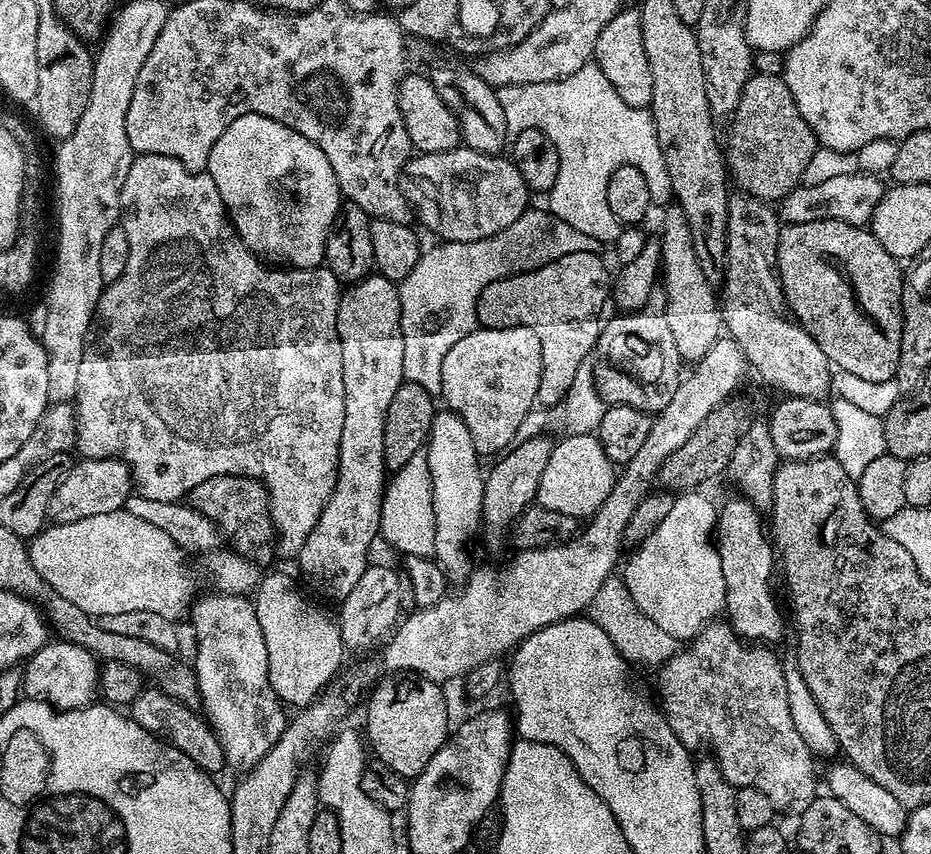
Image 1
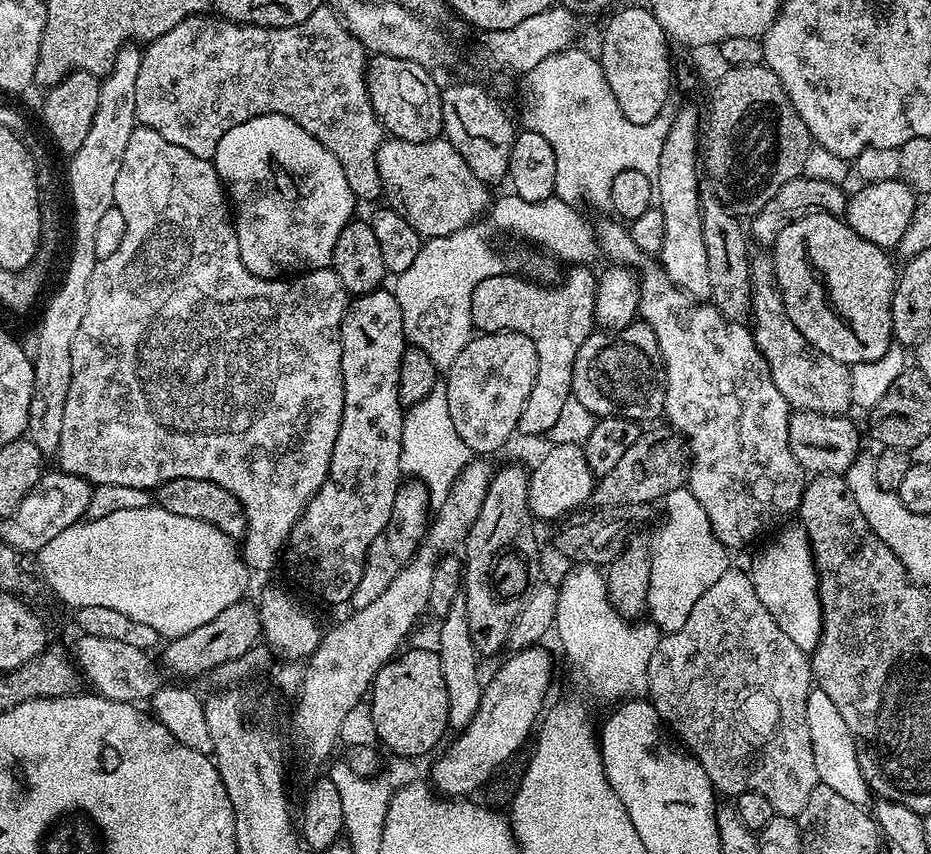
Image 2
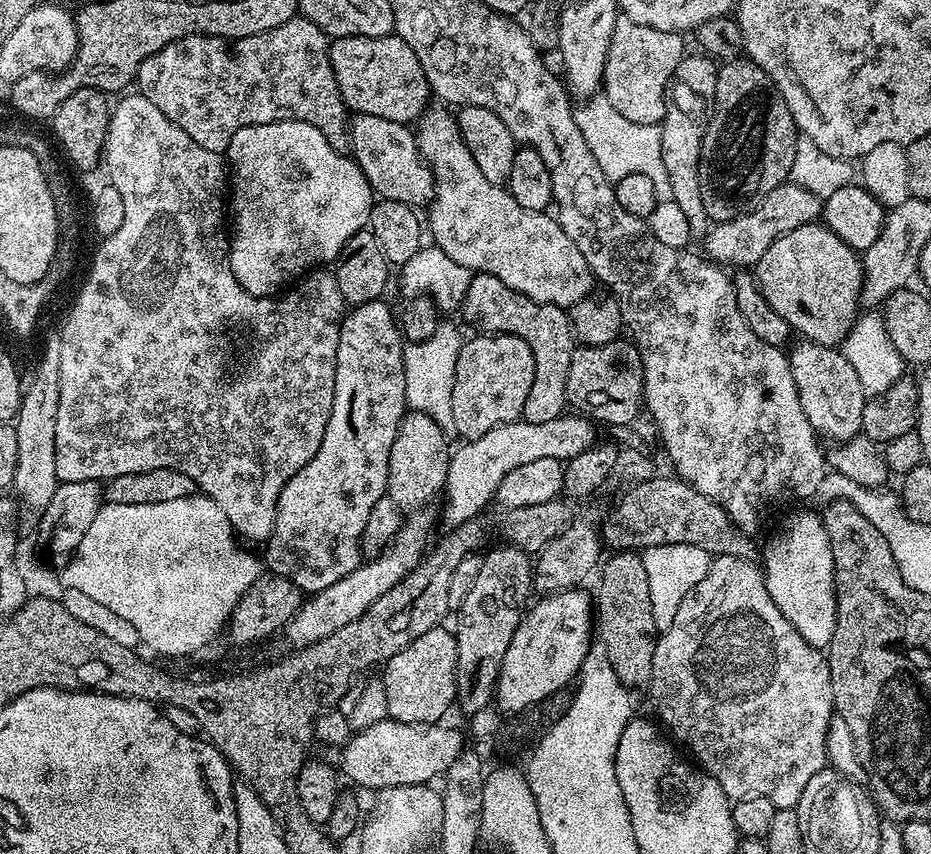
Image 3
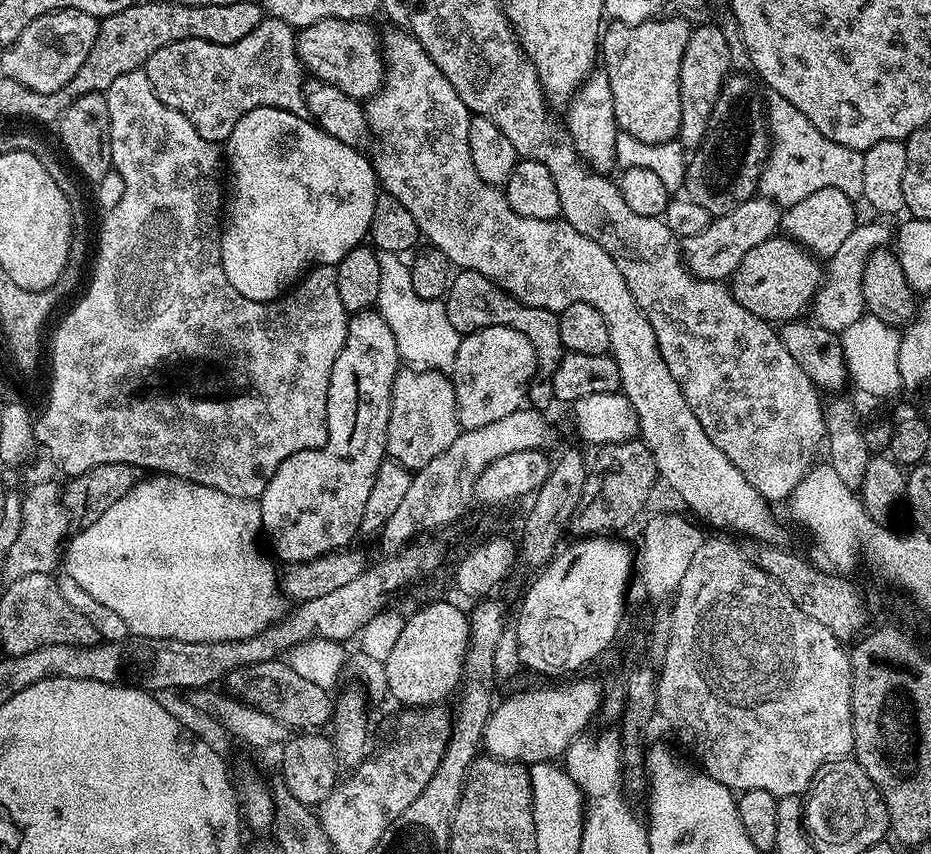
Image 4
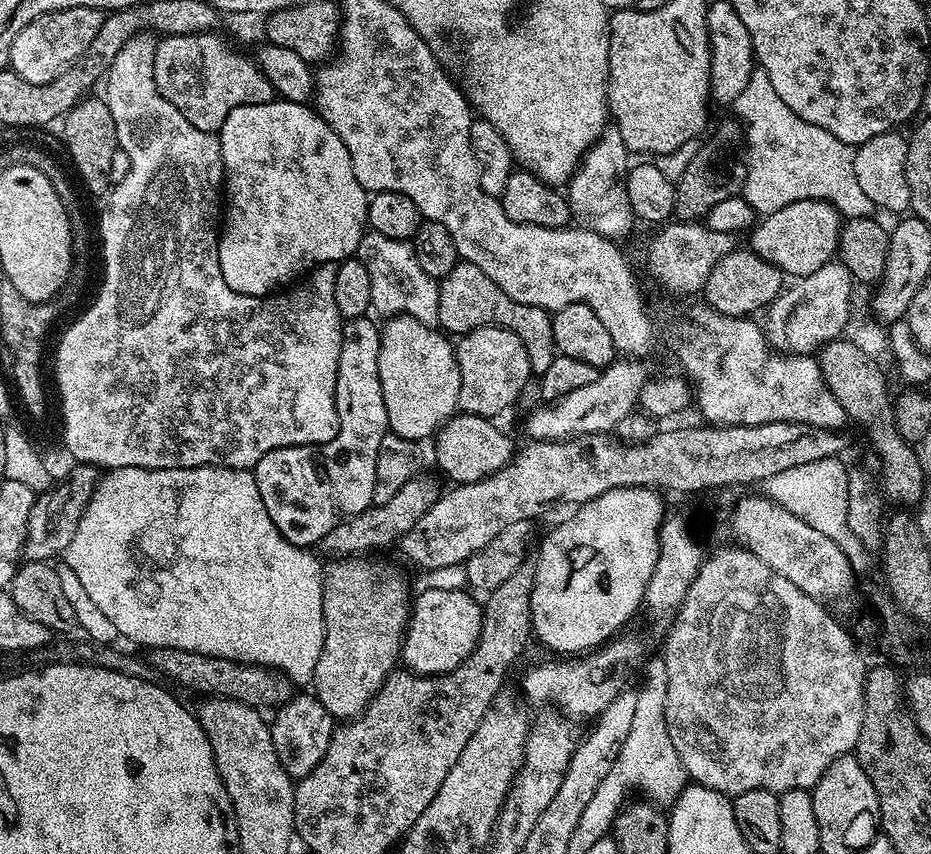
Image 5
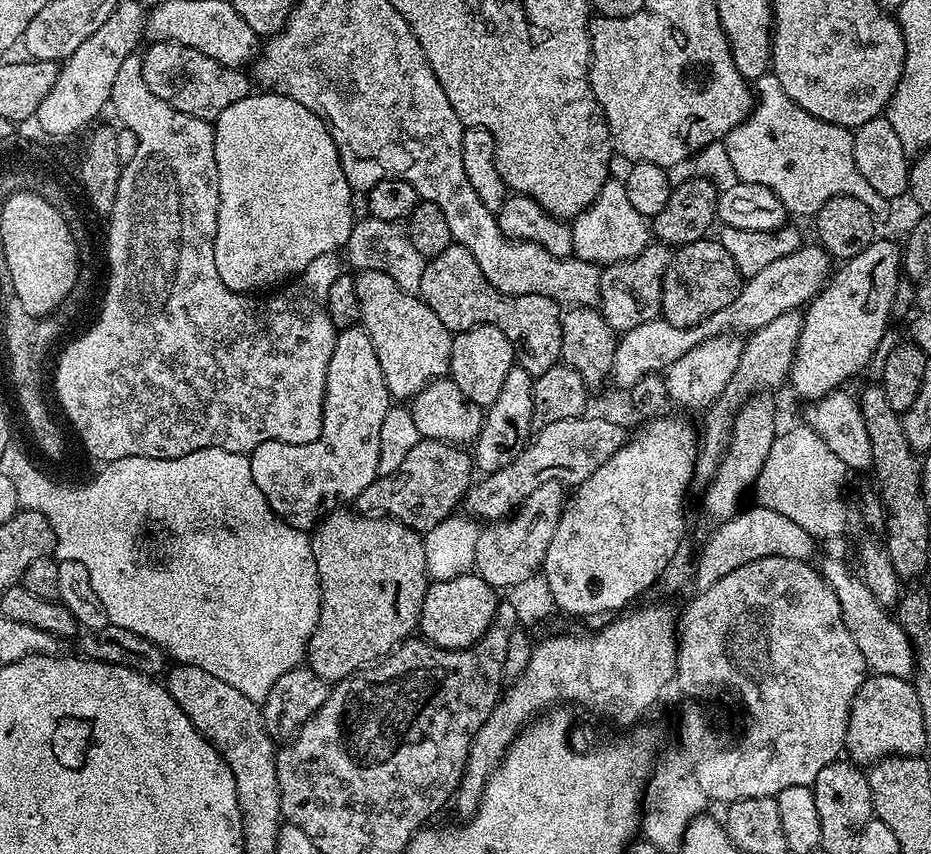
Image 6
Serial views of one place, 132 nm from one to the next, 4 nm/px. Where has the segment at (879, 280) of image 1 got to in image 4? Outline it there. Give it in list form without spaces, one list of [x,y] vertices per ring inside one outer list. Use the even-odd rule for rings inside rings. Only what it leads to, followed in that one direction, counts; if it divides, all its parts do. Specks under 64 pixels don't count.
[[[783,234],[771,236],[766,242],[754,246],[754,250],[749,250],[746,258],[742,258],[742,262],[738,262],[738,266],[732,271],[730,277],[730,287],[738,306],[746,306],[746,310],[750,310],[750,314],[769,322],[801,319],[811,309],[812,299],[816,297],[816,291],[820,288],[821,283],[821,261],[796,241],[788,239]]]

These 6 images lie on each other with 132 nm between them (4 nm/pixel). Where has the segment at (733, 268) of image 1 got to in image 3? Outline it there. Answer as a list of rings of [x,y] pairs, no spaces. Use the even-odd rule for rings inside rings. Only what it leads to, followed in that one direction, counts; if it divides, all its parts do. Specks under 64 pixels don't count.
[[[805,339],[799,343],[791,345],[792,352],[790,348],[787,353],[788,365],[790,374],[794,374],[794,386],[798,386],[798,402],[802,402],[802,410],[806,410],[806,418],[810,418],[810,426],[816,431],[817,437],[825,441],[828,439],[828,442],[839,442],[861,435],[866,397],[857,371],[839,347],[815,344]]]

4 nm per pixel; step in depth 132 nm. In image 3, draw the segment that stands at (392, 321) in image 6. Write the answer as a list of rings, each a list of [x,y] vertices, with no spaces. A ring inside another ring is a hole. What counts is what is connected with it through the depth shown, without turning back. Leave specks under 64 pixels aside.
[[[409,411],[400,423],[394,446],[390,446],[390,466],[388,467],[388,490],[386,495],[398,506],[402,514],[411,514],[425,507],[441,493],[450,459],[450,447],[446,433],[430,418],[421,412]]]

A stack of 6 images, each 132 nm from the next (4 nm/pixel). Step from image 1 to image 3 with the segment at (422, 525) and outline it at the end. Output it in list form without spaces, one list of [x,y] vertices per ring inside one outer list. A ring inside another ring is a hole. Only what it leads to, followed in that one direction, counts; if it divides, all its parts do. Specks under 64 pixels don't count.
[[[441,322],[437,324],[434,334],[430,334],[430,338],[409,343],[404,350],[406,405],[413,412],[421,412],[430,418],[434,418],[434,422],[438,422],[438,426],[446,434],[452,434],[456,431],[454,414],[452,413],[452,399],[454,398],[454,366],[458,366],[461,343],[462,335],[460,336],[459,330],[452,324]]]

